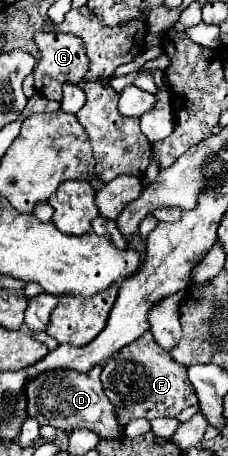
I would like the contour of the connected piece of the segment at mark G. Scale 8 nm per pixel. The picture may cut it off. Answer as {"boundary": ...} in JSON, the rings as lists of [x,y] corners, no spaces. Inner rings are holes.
{"boundary":[[[37,33],[35,35],[35,43],[39,47],[41,59],[37,63],[37,67],[33,69],[33,77],[35,77],[35,89],[45,95],[51,101],[61,101],[61,85],[65,81],[71,83],[79,83],[89,67],[89,59],[87,59],[87,51],[83,47],[83,41],[75,35],[67,35],[67,33]]]}

